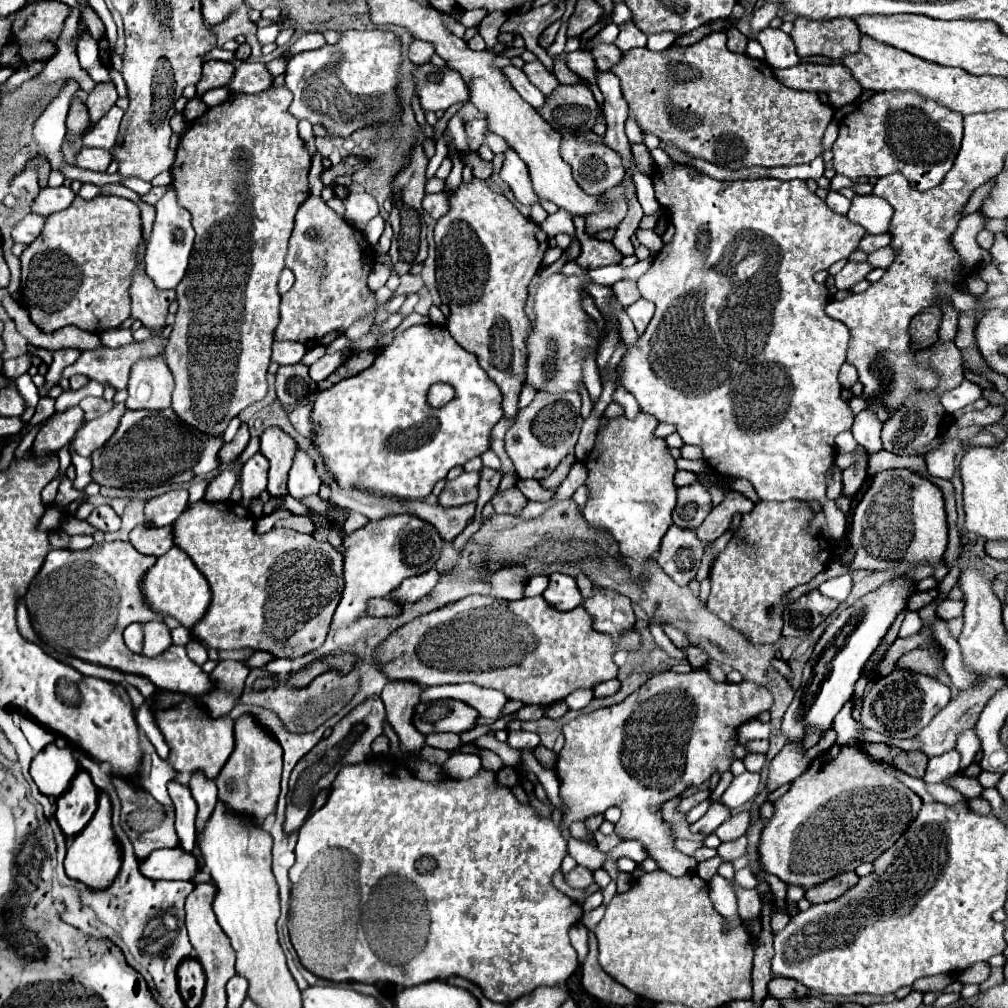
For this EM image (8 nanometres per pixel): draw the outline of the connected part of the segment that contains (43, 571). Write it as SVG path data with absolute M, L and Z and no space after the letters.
M104 542L104 544L94 544L88 550L50 550L48 556L44 558L44 564L38 572L38 576L30 582L30 588L24 596L28 612L32 614L32 626L40 640L48 644L52 650L64 656L76 656L84 662L106 666L120 670L124 674L136 674L142 678L148 678L158 690L168 690L168 692L178 692L178 694L202 694L210 690L210 678L208 674L202 672L202 668L192 662L186 654L186 646L172 644L168 650L164 650L160 656L148 658L142 654L134 654L126 648L122 640L124 624L130 622L145 623L155 619L158 614L152 611L142 594L142 580L144 572L148 572L156 564L154 556L144 556L140 554L130 542Z

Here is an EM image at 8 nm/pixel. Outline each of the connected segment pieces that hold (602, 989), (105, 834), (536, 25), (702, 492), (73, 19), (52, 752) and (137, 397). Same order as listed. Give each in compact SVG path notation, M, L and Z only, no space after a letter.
M590 932L590 952L582 966L582 986L594 998L598 998L602 1002L612 1002L618 1006L636 1004L636 1000L638 1000L638 996L634 992L630 992L620 982L610 978L598 964L598 948L596 948L594 932Z
M100 794L96 814L92 816L88 828L84 828L84 832L80 832L68 842L64 868L66 868L68 878L78 880L92 890L106 890L110 888L116 874L120 872L120 864L122 864L122 858L120 858L120 850L116 846L116 838L112 832L112 806L110 806L108 796Z
M548 2L546 6L534 8L530 12L516 12L512 16L508 16L508 20L500 26L500 34L502 32L514 32L520 34L526 42L526 50L534 52L536 58L546 66L548 72L552 72L554 62L552 58L544 52L544 48L538 44L538 36L550 26L554 24L560 16L564 14L564 2Z
M690 484L678 488L678 504L672 512L672 520L678 528L696 530L702 520L710 514L712 500L710 492L702 484Z
M71 7L58 41L58 52L46 62L44 70L37 77L48 84L52 84L59 79L73 78L79 81L81 89L90 93L95 88L96 83L81 68L77 51L71 46L71 40L76 33L79 18L78 9Z
M56 744L40 750L30 762L30 776L44 796L58 798L66 792L72 778L78 772L78 764L72 758L72 748L58 748Z
M146 358L132 366L128 382L128 410L164 410L170 406L174 378L164 358Z

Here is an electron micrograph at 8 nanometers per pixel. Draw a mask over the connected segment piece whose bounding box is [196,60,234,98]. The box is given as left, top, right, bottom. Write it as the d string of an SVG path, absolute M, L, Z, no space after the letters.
M206 62L204 64L204 72L202 72L202 80L196 84L196 96L200 98L206 90L212 90L212 88L220 88L220 86L226 86L228 80L232 78L234 74L234 66L228 64L228 62Z

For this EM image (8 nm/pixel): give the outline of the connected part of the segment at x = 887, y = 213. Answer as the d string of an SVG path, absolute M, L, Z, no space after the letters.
M854 196L852 206L846 218L854 224L860 224L868 234L884 234L888 232L888 224L894 210L886 200L878 196Z

